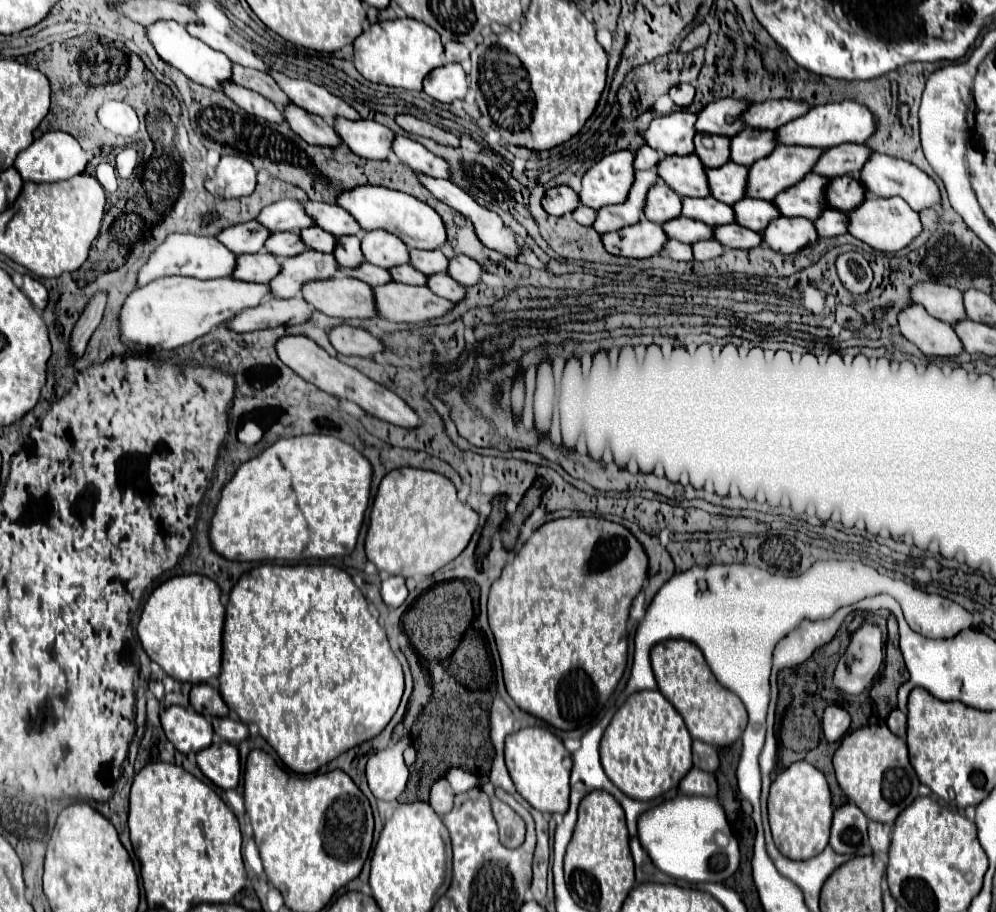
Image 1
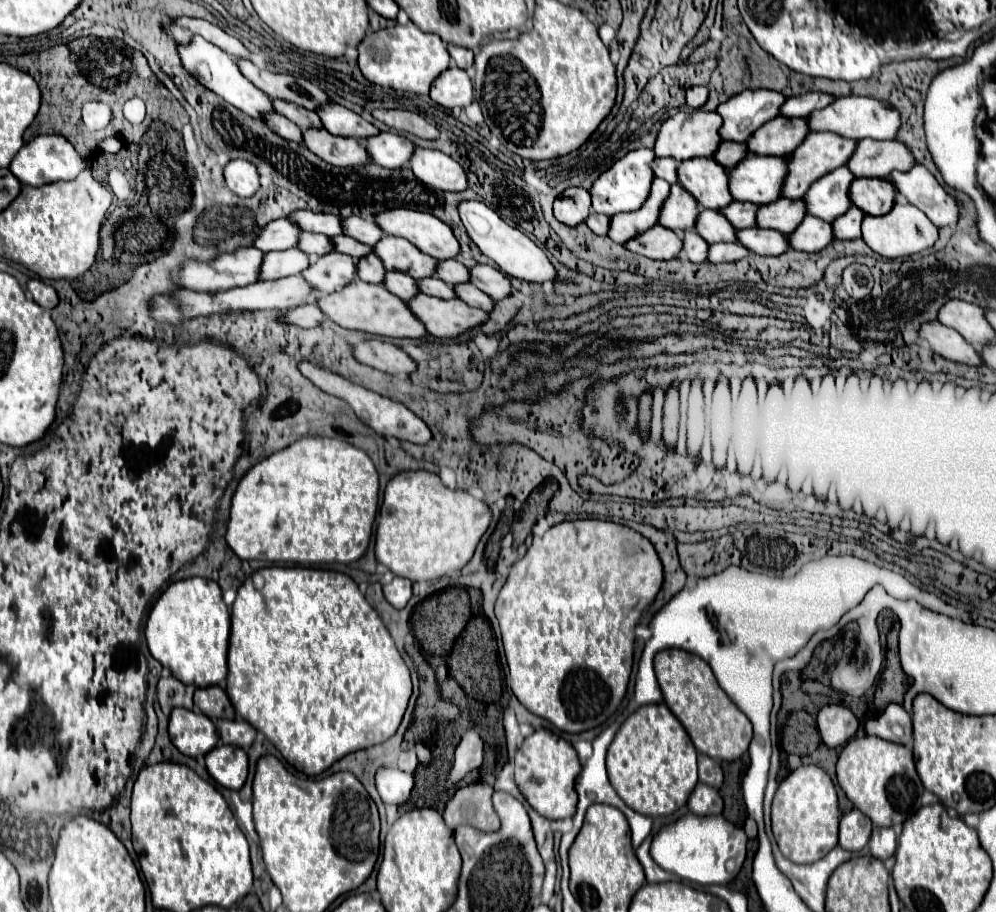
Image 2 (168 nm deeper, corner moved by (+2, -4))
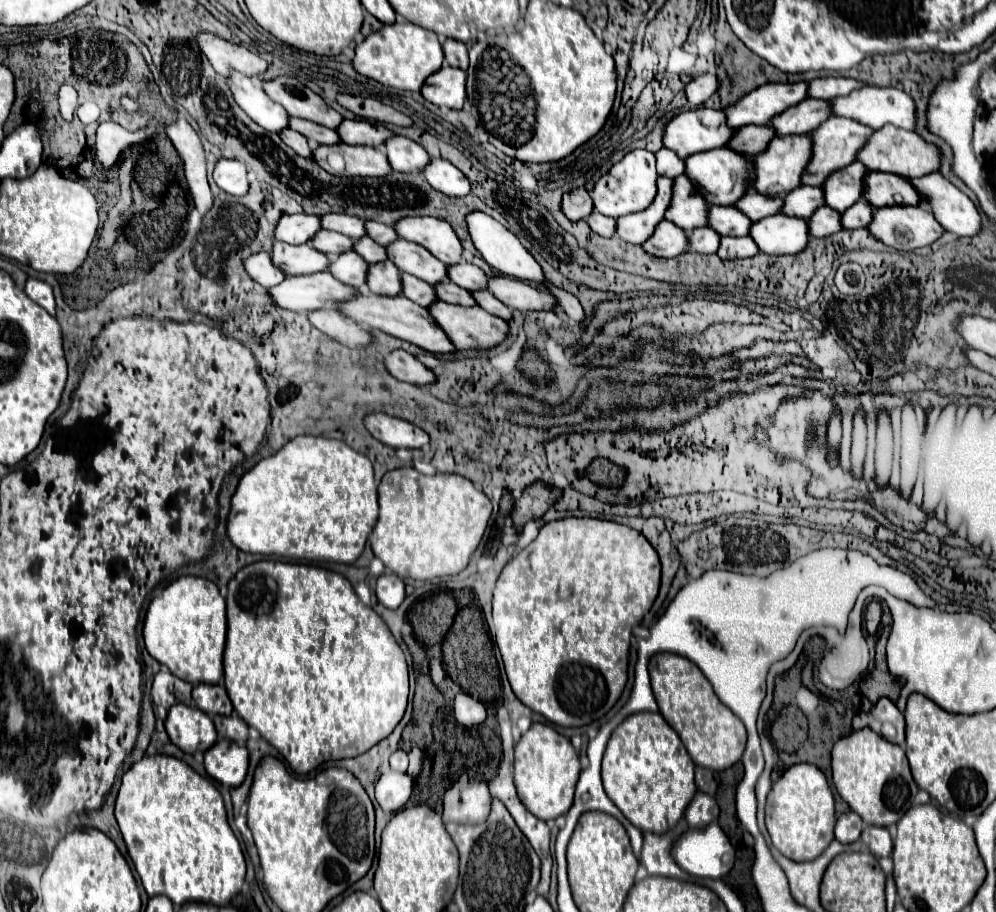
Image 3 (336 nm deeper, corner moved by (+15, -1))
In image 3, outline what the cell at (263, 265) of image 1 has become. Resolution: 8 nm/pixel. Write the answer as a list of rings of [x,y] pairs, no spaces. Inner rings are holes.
[[[275,242],[273,248],[273,262],[279,268],[285,268],[291,276],[303,276],[303,274],[315,274],[329,268],[329,256],[315,250],[311,244],[285,244]]]

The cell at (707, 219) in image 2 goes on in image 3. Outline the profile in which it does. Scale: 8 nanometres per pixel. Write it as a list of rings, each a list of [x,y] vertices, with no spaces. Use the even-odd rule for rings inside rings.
[[[711,206],[709,226],[717,228],[721,236],[747,236],[753,222],[735,206]]]

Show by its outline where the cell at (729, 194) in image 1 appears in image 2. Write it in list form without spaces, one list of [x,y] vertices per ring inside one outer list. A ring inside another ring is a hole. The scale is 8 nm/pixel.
[[[746,155],[734,169],[728,171],[730,195],[734,201],[770,203],[778,199],[778,189],[786,175],[784,157]]]

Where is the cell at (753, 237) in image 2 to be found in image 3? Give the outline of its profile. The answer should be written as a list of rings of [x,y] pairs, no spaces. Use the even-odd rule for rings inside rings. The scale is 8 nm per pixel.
[[[773,214],[751,228],[751,236],[765,254],[799,254],[809,242],[809,224],[805,218]]]

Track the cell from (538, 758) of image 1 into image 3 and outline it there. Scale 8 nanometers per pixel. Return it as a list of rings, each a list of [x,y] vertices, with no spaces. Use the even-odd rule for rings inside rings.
[[[535,722],[515,746],[515,786],[521,802],[539,820],[555,820],[571,808],[579,772],[579,754],[571,746],[569,738],[547,724]]]

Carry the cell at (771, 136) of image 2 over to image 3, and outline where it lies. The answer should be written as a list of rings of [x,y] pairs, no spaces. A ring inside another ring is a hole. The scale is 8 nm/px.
[[[805,98],[801,104],[785,110],[781,116],[771,120],[777,134],[801,134],[817,130],[831,116],[831,100]]]

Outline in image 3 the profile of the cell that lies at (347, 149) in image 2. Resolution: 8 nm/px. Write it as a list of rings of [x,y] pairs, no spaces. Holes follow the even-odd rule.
[[[319,146],[315,150],[315,162],[329,174],[359,176],[359,178],[383,178],[391,172],[391,164],[381,148],[371,146]],[[331,154],[341,154],[345,166],[335,168],[329,164]]]

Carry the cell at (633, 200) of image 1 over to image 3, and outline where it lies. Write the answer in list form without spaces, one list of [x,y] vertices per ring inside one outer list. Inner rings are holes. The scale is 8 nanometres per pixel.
[[[661,176],[657,184],[659,184],[659,192],[653,204],[645,212],[617,218],[617,236],[621,236],[631,244],[643,244],[653,234],[655,226],[665,218],[665,212],[671,206],[673,178]]]

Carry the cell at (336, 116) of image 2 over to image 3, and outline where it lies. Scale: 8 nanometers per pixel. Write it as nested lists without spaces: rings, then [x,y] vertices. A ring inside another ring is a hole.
[[[343,120],[341,128],[337,128],[341,140],[345,144],[357,144],[357,146],[383,146],[389,138],[395,136],[395,132],[387,130],[381,124],[367,122],[367,120]]]

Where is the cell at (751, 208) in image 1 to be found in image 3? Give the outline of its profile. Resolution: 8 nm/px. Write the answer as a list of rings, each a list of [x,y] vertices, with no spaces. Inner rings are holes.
[[[803,186],[789,192],[783,204],[783,212],[787,216],[801,216],[809,220],[817,208],[825,206],[825,192],[817,186]]]

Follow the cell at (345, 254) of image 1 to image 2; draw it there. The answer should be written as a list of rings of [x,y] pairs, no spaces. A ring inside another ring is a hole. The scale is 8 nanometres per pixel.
[[[364,255],[356,261],[356,277],[366,283],[382,283],[384,267],[376,255]]]

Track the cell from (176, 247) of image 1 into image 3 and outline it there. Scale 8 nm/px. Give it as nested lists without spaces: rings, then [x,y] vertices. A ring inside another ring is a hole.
[[[259,252],[259,254],[253,254],[251,258],[247,258],[245,268],[247,268],[249,276],[253,276],[253,280],[265,288],[277,286],[287,278],[287,274],[273,264],[273,260],[267,252]]]

